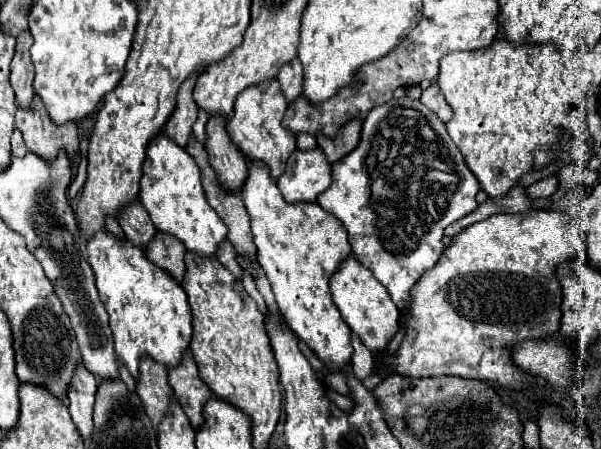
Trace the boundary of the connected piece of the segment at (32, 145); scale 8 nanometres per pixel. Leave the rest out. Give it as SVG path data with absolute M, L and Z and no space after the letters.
M34 94L30 108L20 108L16 112L16 128L20 128L26 146L44 156L46 160L54 160L60 148L66 148L70 156L78 150L78 124L66 122L64 126L52 124L44 102Z

